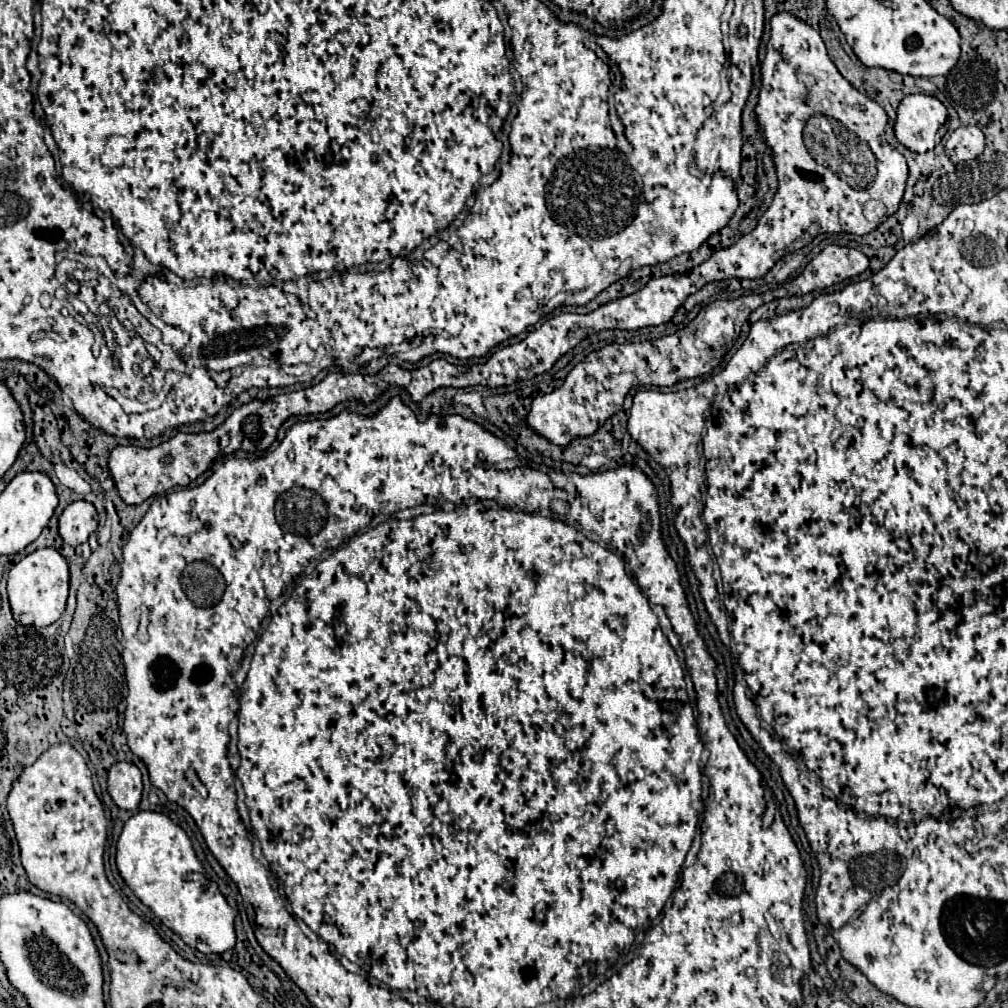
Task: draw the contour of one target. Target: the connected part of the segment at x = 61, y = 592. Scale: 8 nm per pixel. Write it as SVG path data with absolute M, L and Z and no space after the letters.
M41 548L27 554L17 562L7 576L7 594L13 618L23 626L45 628L53 624L65 612L65 600L69 592L69 566L65 558L53 548Z

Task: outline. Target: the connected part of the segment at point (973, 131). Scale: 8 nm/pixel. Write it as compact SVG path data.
M959 126L947 140L945 152L953 162L969 162L985 148L985 136L977 126Z

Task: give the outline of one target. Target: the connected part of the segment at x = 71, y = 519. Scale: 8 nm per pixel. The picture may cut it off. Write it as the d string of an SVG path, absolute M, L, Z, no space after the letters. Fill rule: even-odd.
M85 500L69 504L59 516L59 536L65 544L77 546L87 542L87 538L97 530L97 510Z

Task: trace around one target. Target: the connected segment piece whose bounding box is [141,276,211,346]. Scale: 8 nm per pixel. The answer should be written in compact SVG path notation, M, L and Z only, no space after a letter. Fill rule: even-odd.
M151 276L141 286L141 298L167 324L187 332L191 336L191 346L193 344L205 344L207 346L210 343L209 334L207 334L207 312L209 312L209 302L211 302L211 282L195 286L195 288L179 290L175 284L169 284L167 280L163 280L159 276ZM201 320L205 320L205 326L201 326Z

